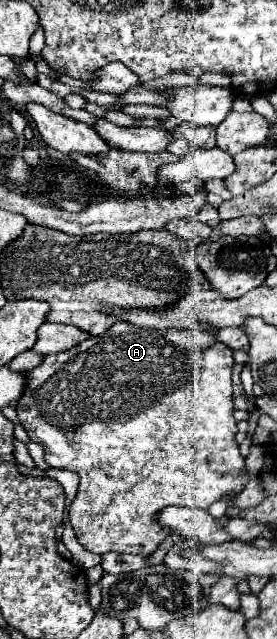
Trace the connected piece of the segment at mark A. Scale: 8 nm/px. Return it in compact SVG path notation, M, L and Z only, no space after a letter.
M118 321L112 325L112 329L108 329L106 335L88 337L80 345L76 345L68 351L62 351L62 353L44 355L44 359L38 367L24 373L24 377L28 377L28 385L24 387L24 393L16 405L18 421L26 429L30 439L44 447L46 463L50 467L76 471L80 475L78 493L72 501L70 525L74 529L78 543L86 551L98 553L98 555L104 555L110 551L150 555L156 551L160 541L170 535L166 529L162 529L156 523L156 513L160 509L164 509L168 505L188 505L188 507L206 509L208 505L212 505L214 501L220 501L228 493L242 491L246 487L246 483L248 483L246 465L244 465L244 459L242 459L238 445L234 441L234 435L238 433L238 429L236 429L236 421L232 417L232 411L234 411L234 407L232 407L232 379L230 379L232 365L234 365L232 349L228 345L216 341L216 337L212 333L196 331L196 329L190 329L190 331L186 331L186 329L166 329L166 331L140 329L140 327L132 327L128 323Z

